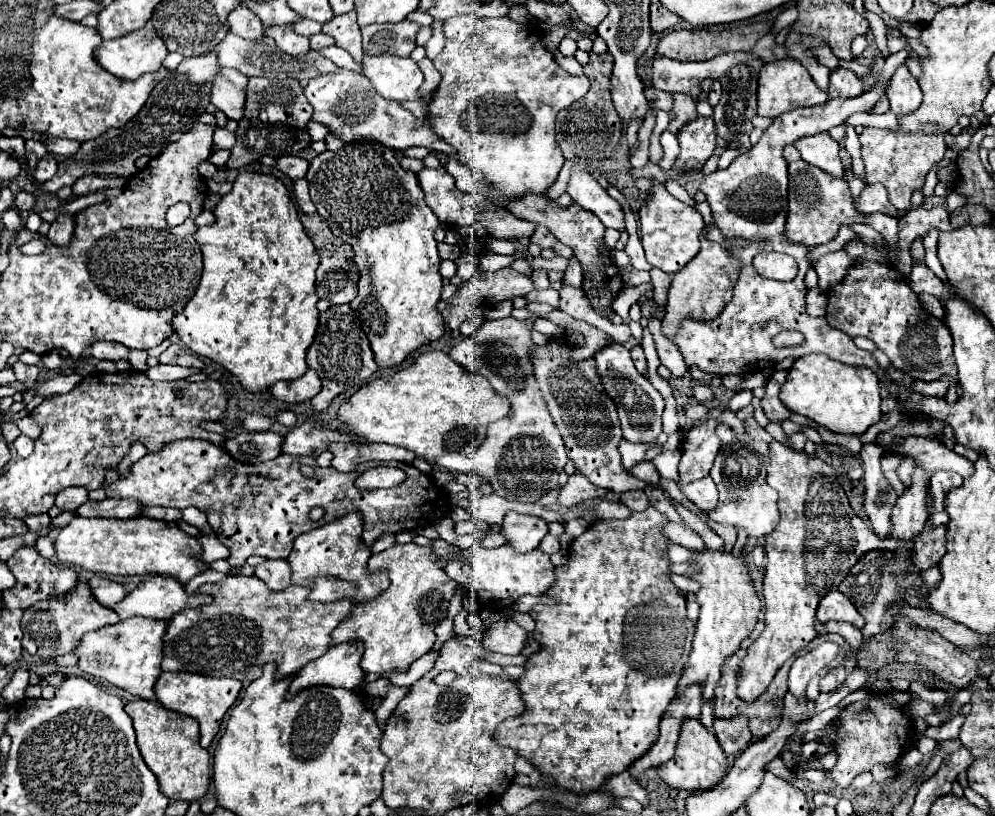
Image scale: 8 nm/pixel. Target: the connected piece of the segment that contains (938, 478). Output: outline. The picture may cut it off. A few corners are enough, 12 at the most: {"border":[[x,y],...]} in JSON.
{"border":[[955,472],[931,476],[935,510],[945,510],[945,496],[963,478]]}

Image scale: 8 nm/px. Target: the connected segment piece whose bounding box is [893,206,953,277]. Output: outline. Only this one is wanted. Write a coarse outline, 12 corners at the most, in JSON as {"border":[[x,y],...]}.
{"border":[[945,206],[911,208],[898,219],[899,254],[893,265],[912,271],[910,245],[933,228],[953,230]]}

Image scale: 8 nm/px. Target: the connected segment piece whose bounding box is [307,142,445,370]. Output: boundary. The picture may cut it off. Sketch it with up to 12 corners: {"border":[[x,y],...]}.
{"border":[[379,142],[323,152],[311,200],[349,242],[379,368],[443,336],[439,220]]}

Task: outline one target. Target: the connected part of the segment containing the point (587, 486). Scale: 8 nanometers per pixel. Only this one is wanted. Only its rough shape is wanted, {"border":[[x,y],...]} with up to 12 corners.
{"border":[[575,472],[559,490],[563,508],[601,498],[607,490]]}

